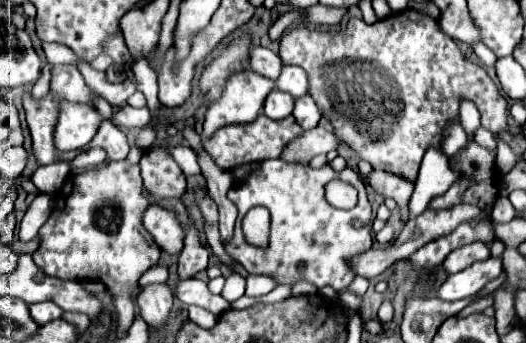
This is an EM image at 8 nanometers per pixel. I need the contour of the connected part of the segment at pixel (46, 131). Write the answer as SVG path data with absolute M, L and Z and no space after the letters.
M25 94L23 100L25 116L27 116L27 126L31 132L33 140L33 156L37 164L53 164L53 162L65 162L71 160L75 154L73 152L57 152L53 146L53 126L57 122L57 104L53 102L51 96L35 102L31 100L29 94Z

